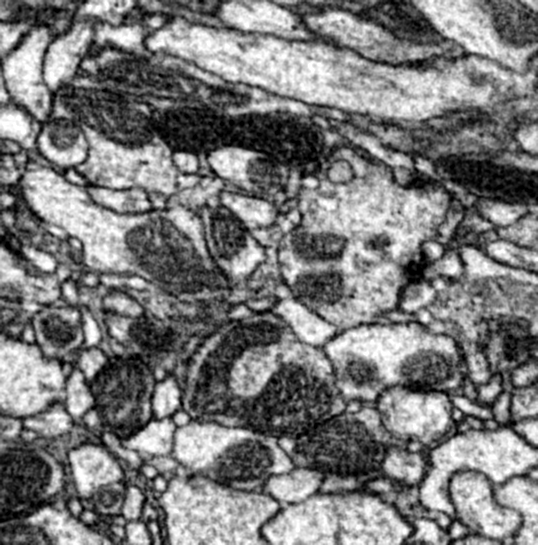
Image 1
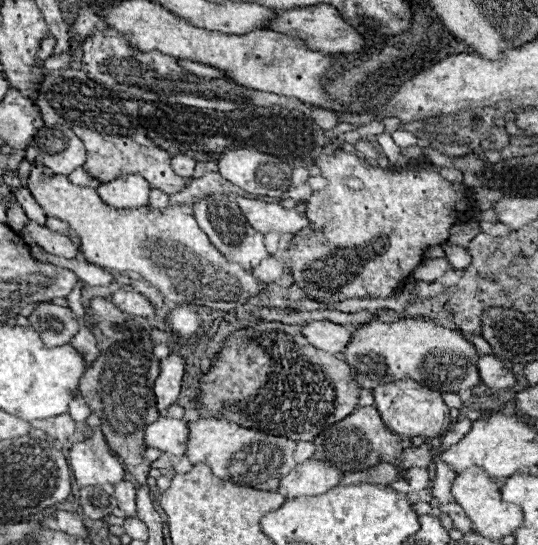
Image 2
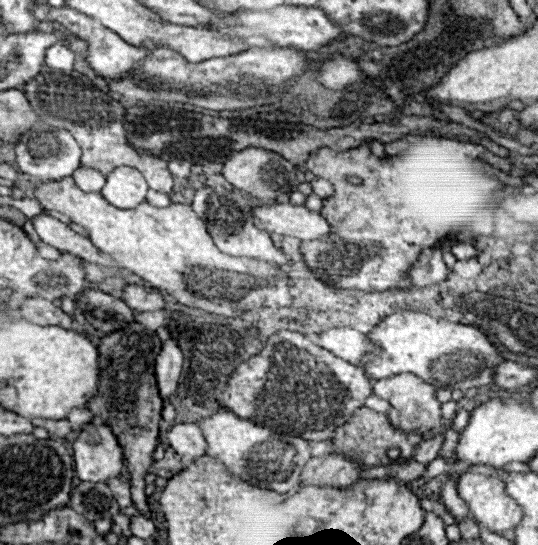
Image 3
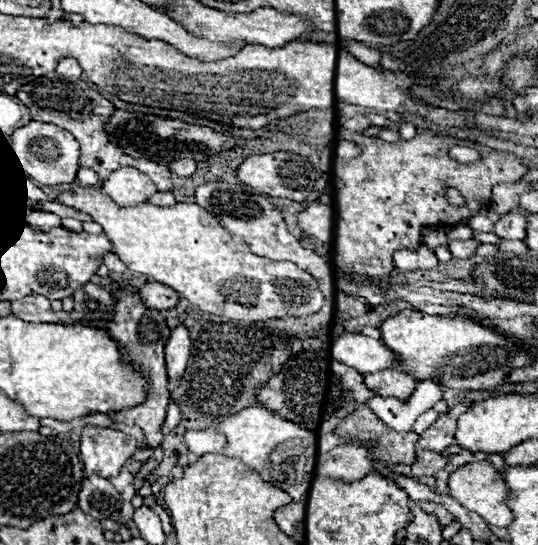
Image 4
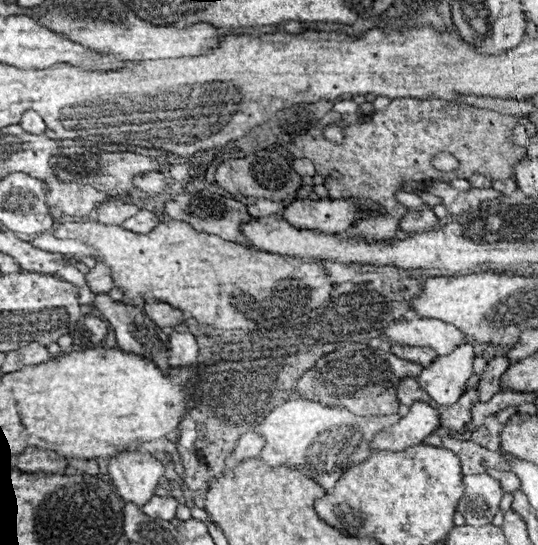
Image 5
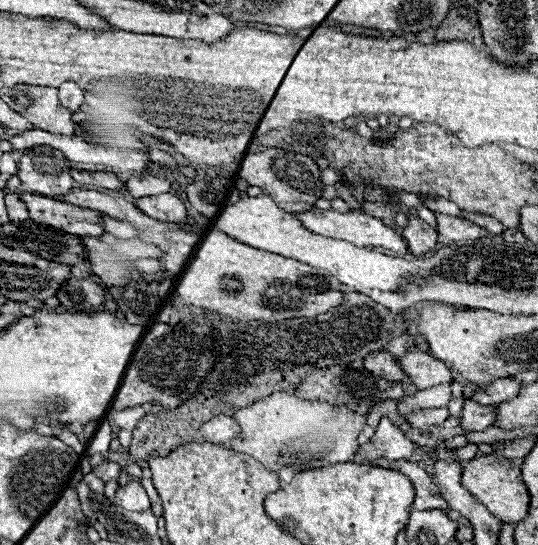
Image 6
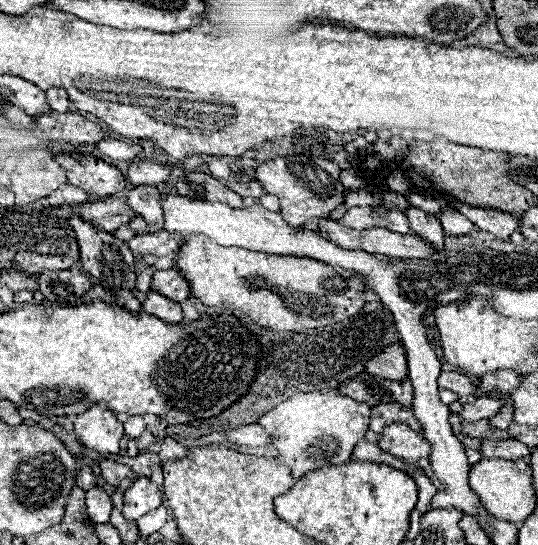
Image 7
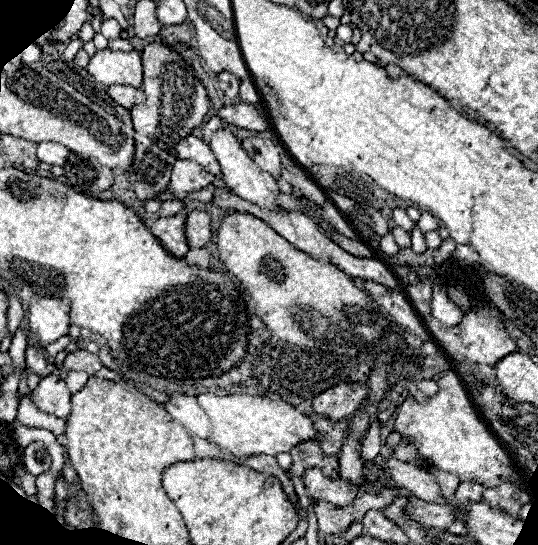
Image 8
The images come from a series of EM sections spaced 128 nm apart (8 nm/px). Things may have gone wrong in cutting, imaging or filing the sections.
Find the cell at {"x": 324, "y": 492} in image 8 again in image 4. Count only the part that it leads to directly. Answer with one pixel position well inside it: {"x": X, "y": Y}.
{"x": 351, "y": 461}

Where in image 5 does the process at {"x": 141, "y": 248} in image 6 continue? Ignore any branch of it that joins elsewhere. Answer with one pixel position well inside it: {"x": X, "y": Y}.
{"x": 101, "y": 280}

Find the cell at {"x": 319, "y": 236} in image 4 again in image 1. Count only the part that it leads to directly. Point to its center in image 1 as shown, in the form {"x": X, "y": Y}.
{"x": 256, "y": 213}

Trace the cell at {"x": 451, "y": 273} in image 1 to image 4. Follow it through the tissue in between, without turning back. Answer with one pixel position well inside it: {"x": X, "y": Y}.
{"x": 462, "y": 250}

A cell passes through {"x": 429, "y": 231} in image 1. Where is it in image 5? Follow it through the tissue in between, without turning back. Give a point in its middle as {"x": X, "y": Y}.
{"x": 398, "y": 145}

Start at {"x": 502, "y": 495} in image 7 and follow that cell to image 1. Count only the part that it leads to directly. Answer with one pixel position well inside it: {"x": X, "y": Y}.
{"x": 472, "y": 492}

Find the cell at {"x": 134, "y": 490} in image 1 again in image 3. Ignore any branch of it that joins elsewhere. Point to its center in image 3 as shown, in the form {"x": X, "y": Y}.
{"x": 120, "y": 487}

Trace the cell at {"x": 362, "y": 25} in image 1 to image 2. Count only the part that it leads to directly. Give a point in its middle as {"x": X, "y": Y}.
{"x": 320, "y": 28}

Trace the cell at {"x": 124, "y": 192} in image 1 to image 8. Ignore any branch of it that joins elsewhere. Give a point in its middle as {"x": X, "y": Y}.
{"x": 246, "y": 115}

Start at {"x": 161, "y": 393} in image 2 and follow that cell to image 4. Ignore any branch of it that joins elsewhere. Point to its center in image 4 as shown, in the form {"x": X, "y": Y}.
{"x": 178, "y": 349}

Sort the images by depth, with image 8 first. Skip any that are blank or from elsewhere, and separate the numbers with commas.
8, 7, 6, 5, 4, 3, 2, 1

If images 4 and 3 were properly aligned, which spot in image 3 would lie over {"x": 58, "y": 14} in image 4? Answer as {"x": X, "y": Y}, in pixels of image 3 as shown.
{"x": 53, "y": 14}

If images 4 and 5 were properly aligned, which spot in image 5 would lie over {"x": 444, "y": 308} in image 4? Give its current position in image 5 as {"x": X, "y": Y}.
{"x": 455, "y": 272}

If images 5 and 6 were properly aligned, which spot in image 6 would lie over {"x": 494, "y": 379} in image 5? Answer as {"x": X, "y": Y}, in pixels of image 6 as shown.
{"x": 464, "y": 418}

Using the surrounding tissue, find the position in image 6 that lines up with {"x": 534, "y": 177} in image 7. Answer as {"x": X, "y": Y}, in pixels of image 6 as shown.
{"x": 526, "y": 172}

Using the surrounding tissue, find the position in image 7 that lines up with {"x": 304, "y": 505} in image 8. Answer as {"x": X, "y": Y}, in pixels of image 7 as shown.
{"x": 413, "y": 462}

